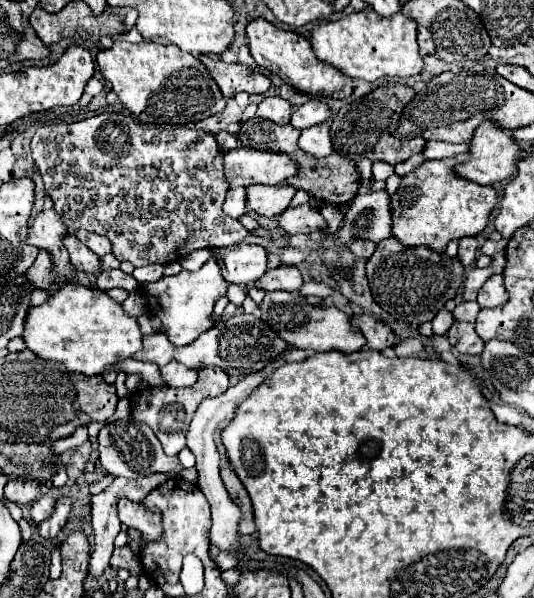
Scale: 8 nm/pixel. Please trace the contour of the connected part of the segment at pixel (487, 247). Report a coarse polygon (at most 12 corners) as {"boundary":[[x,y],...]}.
{"boundary":[[488,239],[481,246],[482,254],[491,257],[505,252],[508,241]]}

